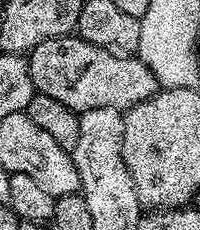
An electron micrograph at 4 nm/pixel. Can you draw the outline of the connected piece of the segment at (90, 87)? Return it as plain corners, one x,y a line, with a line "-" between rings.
75,33
62,35
49,41
41,41
41,45
37,45
29,52
26,61
36,92
45,97
53,97
53,101
61,101
61,105
65,105
77,113
106,107
114,111
125,112
133,105
153,97
161,87
153,72
144,65
142,59
130,55
115,55
111,51
106,51
89,41
80,39

